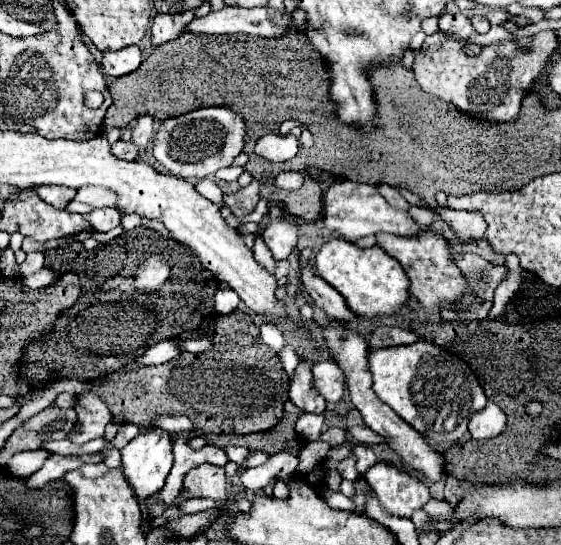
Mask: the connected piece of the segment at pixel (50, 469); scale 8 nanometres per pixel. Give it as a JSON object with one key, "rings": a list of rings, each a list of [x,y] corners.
{"rings":[[[93,453],[93,455],[83,455],[83,457],[65,457],[65,455],[53,455],[53,457],[49,457],[47,461],[45,461],[45,465],[39,469],[39,471],[35,471],[33,475],[29,475],[27,479],[25,479],[25,485],[29,487],[29,489],[41,489],[41,487],[45,487],[47,483],[51,483],[51,481],[57,481],[57,479],[61,479],[69,469],[77,469],[77,465],[81,465],[81,463],[85,463],[85,461],[101,461],[103,457],[99,455],[99,453]]]}

